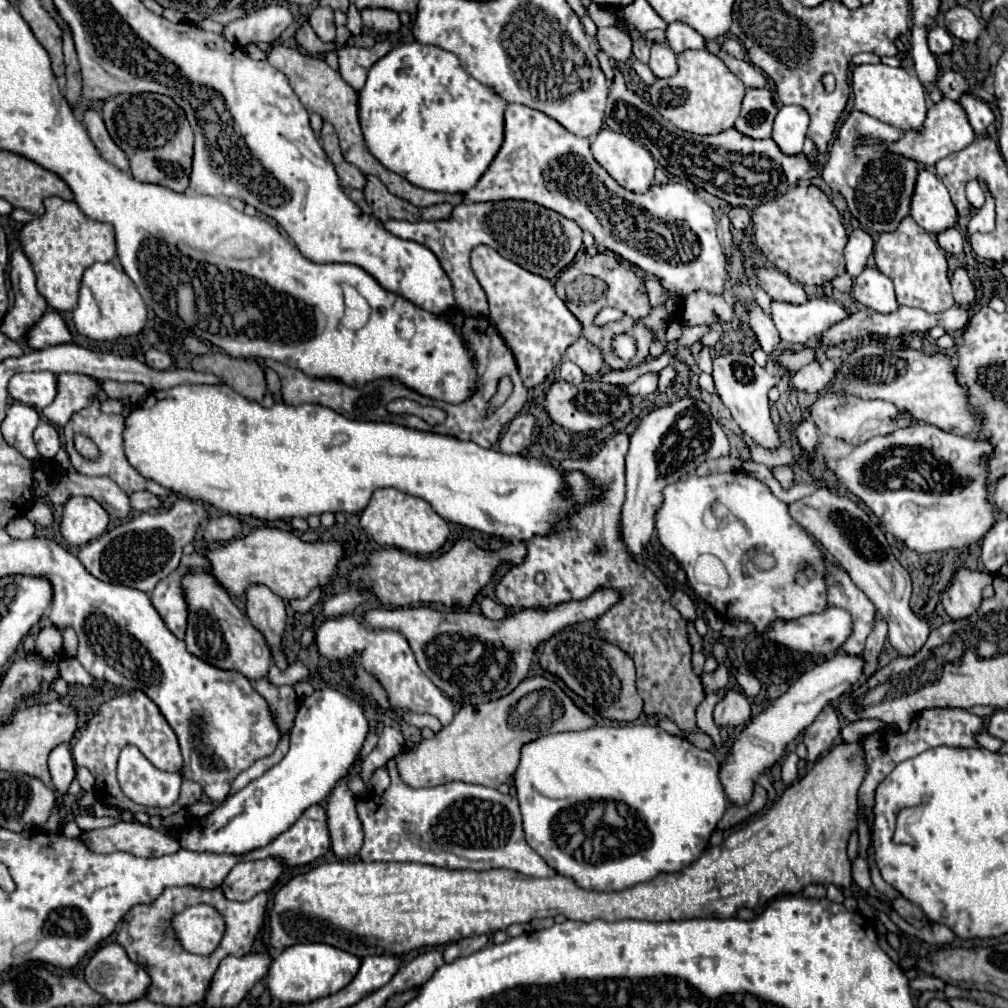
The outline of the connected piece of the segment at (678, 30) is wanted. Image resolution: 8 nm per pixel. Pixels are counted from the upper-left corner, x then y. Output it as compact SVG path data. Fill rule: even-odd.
M682 22L668 24L666 36L668 36L668 46L676 54L682 54L686 50L706 50L706 38Z

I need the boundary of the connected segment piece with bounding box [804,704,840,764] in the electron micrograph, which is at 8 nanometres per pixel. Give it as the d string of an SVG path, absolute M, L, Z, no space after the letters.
M828 704L818 718L804 730L804 744L808 748L808 764L814 764L816 758L830 746L830 740L840 736L840 720L838 712L832 704Z

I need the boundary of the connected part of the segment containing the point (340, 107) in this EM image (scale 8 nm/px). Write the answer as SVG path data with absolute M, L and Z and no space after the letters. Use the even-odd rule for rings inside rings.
M262 44L262 50L268 52L268 62L280 70L292 90L296 92L296 96L300 98L300 102L304 104L304 108L308 112L318 112L326 122L330 122L340 138L340 148L342 148L342 154L344 158L356 166L362 174L366 176L376 176L380 178L386 188L412 202L416 208L426 208L426 206L436 206L436 204L442 204L442 202L448 202L450 206L458 206L460 202L464 202L464 196L462 194L440 194L440 192L430 192L430 190L424 190L424 188L418 188L414 184L410 184L408 180L404 180L402 176L386 170L370 152L368 148L364 146L364 138L362 138L362 130L360 130L360 122L358 122L358 94L350 88L350 84L346 84L340 74L336 70L332 70L322 58L312 58L312 56L306 56L302 54L300 50L294 50L294 48L288 48L284 44Z

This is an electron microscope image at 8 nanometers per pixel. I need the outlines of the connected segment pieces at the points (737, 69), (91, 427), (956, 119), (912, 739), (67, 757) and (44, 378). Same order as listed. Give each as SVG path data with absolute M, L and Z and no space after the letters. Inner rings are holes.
M708 42L708 44L710 44L708 50L714 52L714 54L718 54L724 60L724 64L730 68L730 72L736 74L744 82L746 88L764 88L766 86L766 78L752 64L742 62L742 60L734 60L732 56L726 56L726 52L720 50L718 42Z
M94 398L94 402L88 406L88 408L84 408L80 414L74 414L72 418L70 418L70 424L66 424L66 428L64 428L64 442L66 442L66 452L68 452L68 456L70 456L70 462L72 462L72 466L80 472L80 474L84 474L84 476L108 476L112 482L116 482L128 496L132 494L132 492L138 492L138 490L148 490L148 492L152 492L152 494L156 494L158 498L166 498L166 496L172 496L174 492L172 490L168 490L168 488L164 488L164 486L160 486L160 484L156 484L154 480L148 480L148 478L144 478L138 470L134 470L130 464L128 464L128 460L126 460L126 454L124 454L124 446L122 446L122 432L124 432L124 422L126 422L126 418L124 416L118 416L118 414L106 414L106 412L102 412L102 408L100 408L100 400L98 398ZM74 434L86 434L86 436L90 436L94 442L96 442L96 446L100 448L100 458L98 460L94 460L94 462L88 462L88 460L84 460L76 450L74 450Z
M944 98L938 104L934 104L934 106L928 108L926 124L924 124L924 130L922 132L904 132L902 134L902 140L898 144L890 144L890 148L894 152L902 154L902 156L914 158L916 162L920 162L924 166L932 166L942 156L948 156L952 152L958 152L958 150L968 148L974 140L976 140L976 136L974 136L974 130L970 128L970 122L966 118L964 108L958 102Z
M931 708L922 711L914 717L910 728L906 732L900 732L896 728L880 728L868 736L862 738L864 748L864 762L866 762L866 778L858 792L858 808L864 810L864 818L872 830L874 822L874 790L876 786L904 760L914 758L922 754L928 748L936 746L950 746L950 748L980 748L976 742L976 736L984 730L984 720L980 716L970 714L968 710Z
M60 744L60 746L56 746L56 748L50 752L48 768L50 768L50 774L52 774L52 782L54 782L56 792L66 794L70 782L72 782L74 776L76 776L74 758L72 758L72 752L70 752L70 748L68 748L66 744Z
M18 372L8 382L8 394L20 404L46 408L56 396L56 376L52 372Z

